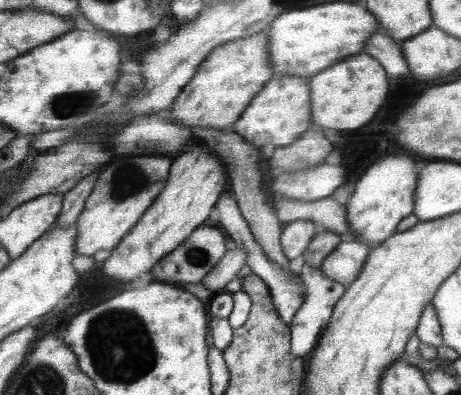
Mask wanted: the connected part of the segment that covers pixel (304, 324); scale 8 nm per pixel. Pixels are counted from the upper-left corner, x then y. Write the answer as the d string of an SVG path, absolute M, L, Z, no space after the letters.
M303 256L297 257L290 261L291 270L302 279L302 285L307 289L307 299L303 302L301 308L291 319L291 345L295 357L309 356L313 352L313 347L317 345L319 337L330 323L331 316L334 313L335 305L346 293L346 287L338 282L327 278L320 268L311 267L303 260Z

